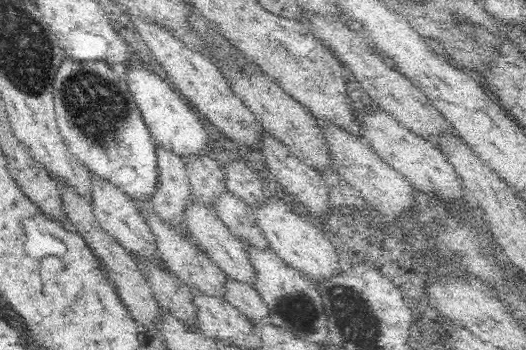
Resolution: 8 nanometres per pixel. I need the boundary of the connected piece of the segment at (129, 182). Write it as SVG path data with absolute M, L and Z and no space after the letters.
M66 57L53 81L53 100L59 133L73 157L91 174L103 177L108 183L119 187L137 203L151 199L160 179L155 141L151 137L140 108L124 79L122 68L108 66L106 61L76 62Z

